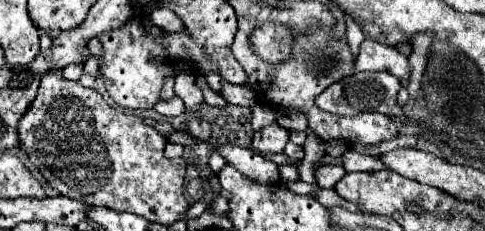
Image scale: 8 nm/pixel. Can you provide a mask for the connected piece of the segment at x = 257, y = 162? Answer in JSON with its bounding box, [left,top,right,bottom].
[215,143,279,185]

